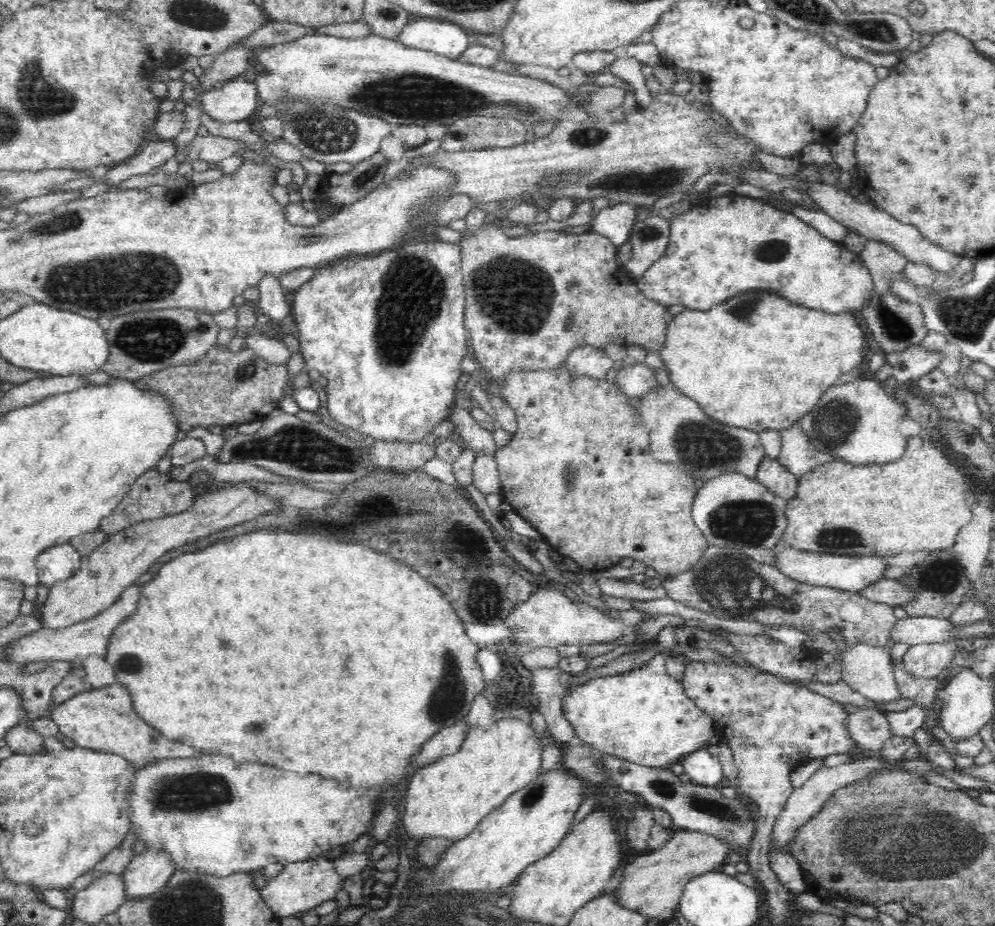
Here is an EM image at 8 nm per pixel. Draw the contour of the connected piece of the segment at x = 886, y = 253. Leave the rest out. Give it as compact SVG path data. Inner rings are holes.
M866 240L859 256L872 276L874 293L879 296L889 290L891 278L909 262L894 247L875 240Z

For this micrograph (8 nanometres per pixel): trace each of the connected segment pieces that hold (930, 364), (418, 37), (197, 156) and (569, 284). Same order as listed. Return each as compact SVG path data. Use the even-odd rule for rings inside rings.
M923 346L906 348L900 355L900 364L893 366L894 375L907 383L914 383L921 376L928 374L940 364L944 355L940 352L928 352Z
M412 18L397 38L404 46L427 50L457 60L470 46L470 32L452 22Z
M210 134L207 136L196 135L196 138L187 146L187 158L191 162L206 160L209 164L213 164L246 150L251 150L251 148L239 140Z
M482 226L476 232L468 234L458 244L461 247L461 273L463 274L463 286L465 289L465 327L468 334L469 348L471 356L478 362L478 367L483 372L490 372L490 376L497 380L499 384L505 374L510 371L531 371L538 369L555 369L565 364L567 356L574 347L580 345L590 345L599 348L606 348L607 344L614 343L622 347L632 344L641 344L648 352L658 352L665 342L665 328L670 322L670 315L667 307L659 302L650 301L636 288L618 288L620 284L630 284L633 279L627 274L625 265L618 262L617 246L610 242L610 239L602 236L598 232L586 231L583 234L564 234L560 231L538 232L520 237L507 237L501 226Z

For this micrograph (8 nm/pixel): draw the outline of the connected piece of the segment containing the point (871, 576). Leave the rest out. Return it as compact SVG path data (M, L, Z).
M778 548L775 568L786 574L794 580L808 583L814 586L829 586L840 590L857 593L858 590L880 582L884 578L884 572L888 568L888 562L880 555L870 556L846 556L836 554L815 554L814 552L805 552L805 550L795 550Z

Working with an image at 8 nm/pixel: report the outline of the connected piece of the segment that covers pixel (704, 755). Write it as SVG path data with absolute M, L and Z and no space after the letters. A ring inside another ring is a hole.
M696 750L688 754L681 764L683 764L683 772L688 774L690 780L695 784L717 786L722 780L722 763L718 757L708 753L707 750Z

